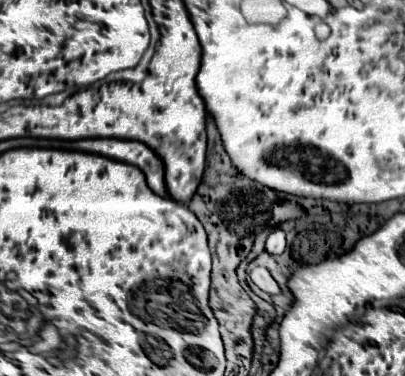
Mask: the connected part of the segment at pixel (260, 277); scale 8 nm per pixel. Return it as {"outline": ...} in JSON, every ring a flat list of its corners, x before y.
{"outline":[[255,268,255,270,251,272,251,280,253,280,263,292,267,292,267,294,271,294,271,296,281,294,279,284,273,280,273,276,269,274,267,268]]}

